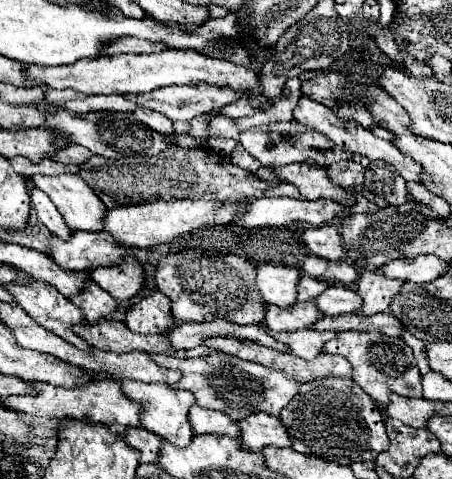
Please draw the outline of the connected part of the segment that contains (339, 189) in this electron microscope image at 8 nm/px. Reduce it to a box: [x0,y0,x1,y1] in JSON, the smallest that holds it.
[273,164,355,206]

